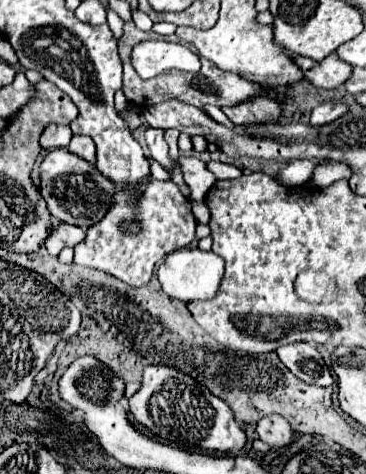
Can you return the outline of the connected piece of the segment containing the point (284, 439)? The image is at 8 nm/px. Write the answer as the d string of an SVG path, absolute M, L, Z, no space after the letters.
M279 415L263 417L263 421L257 423L257 435L261 441L265 441L273 449L287 447L293 441L293 431L289 423Z

